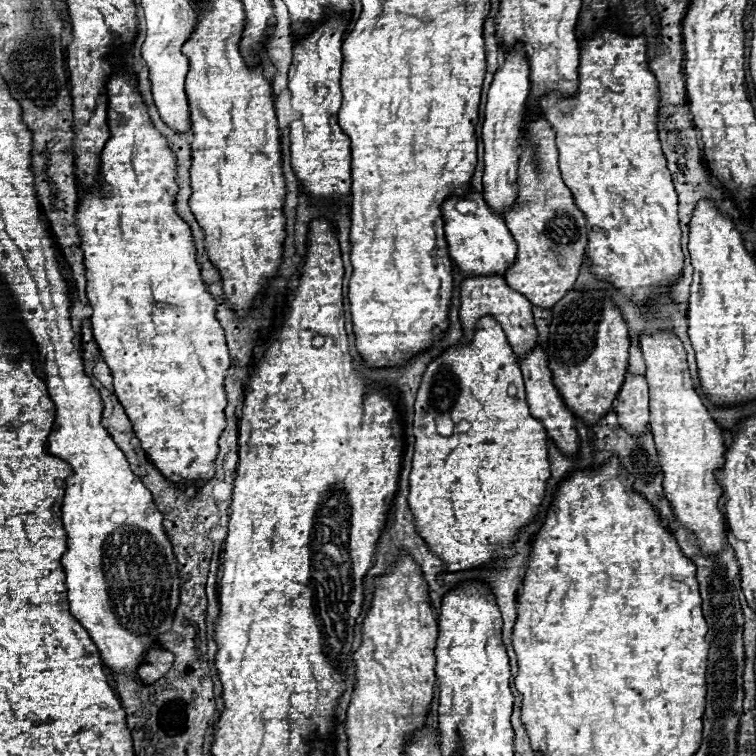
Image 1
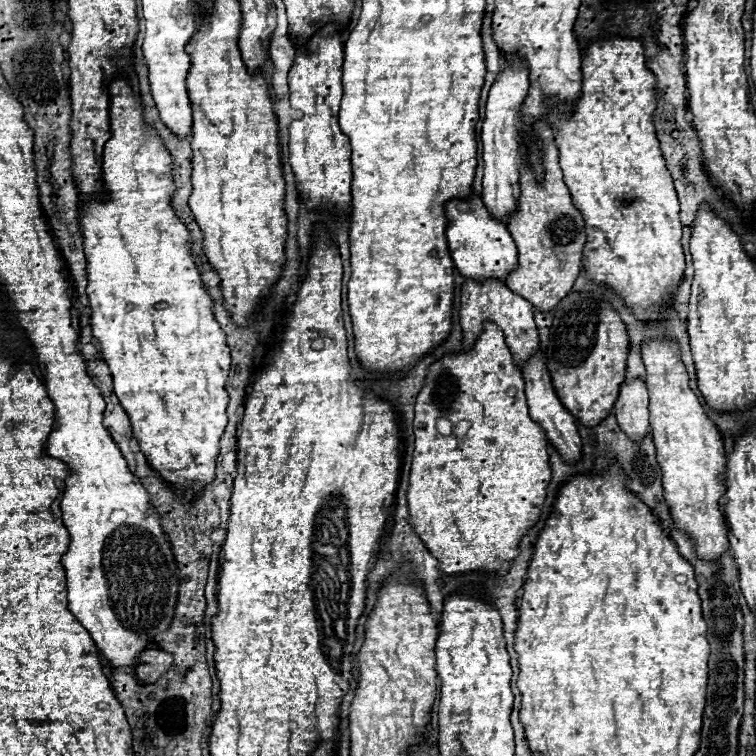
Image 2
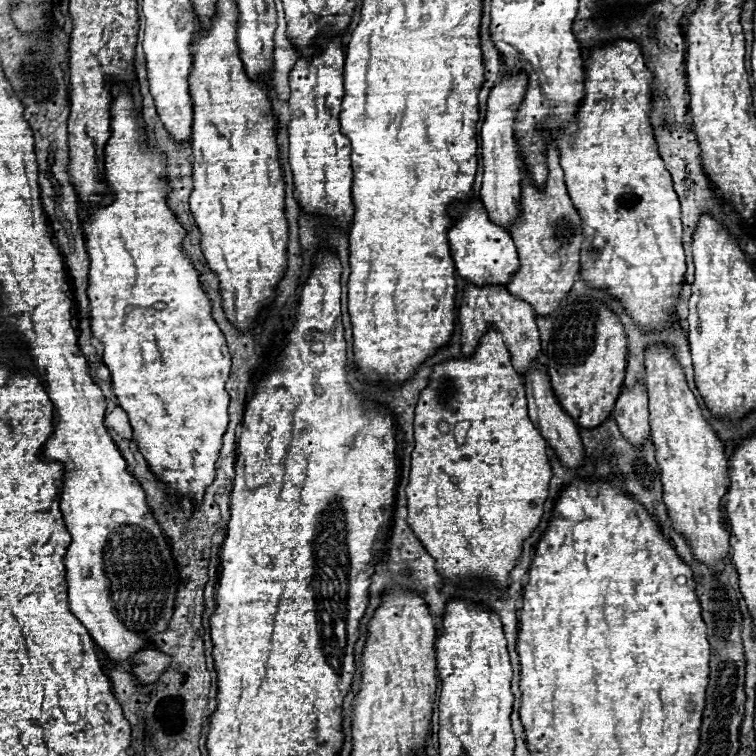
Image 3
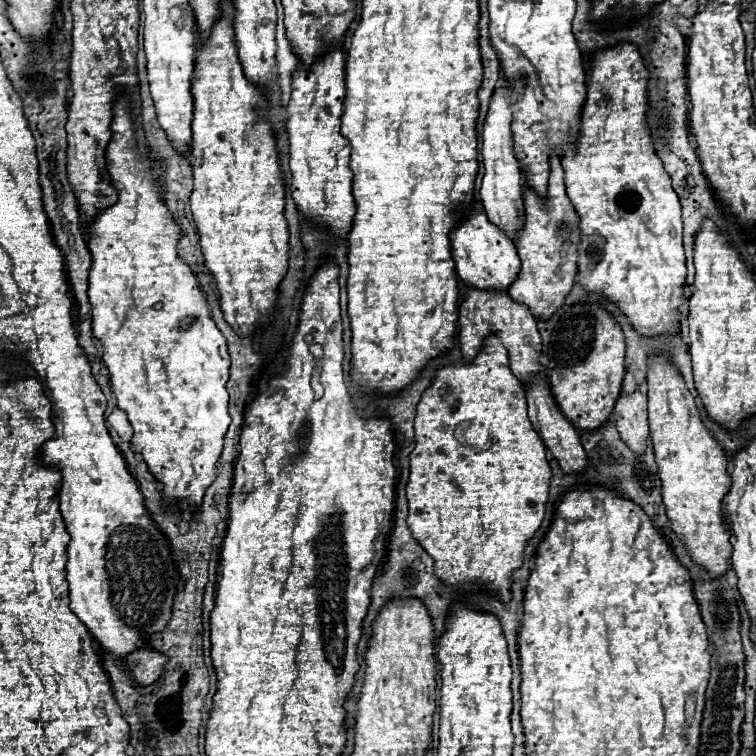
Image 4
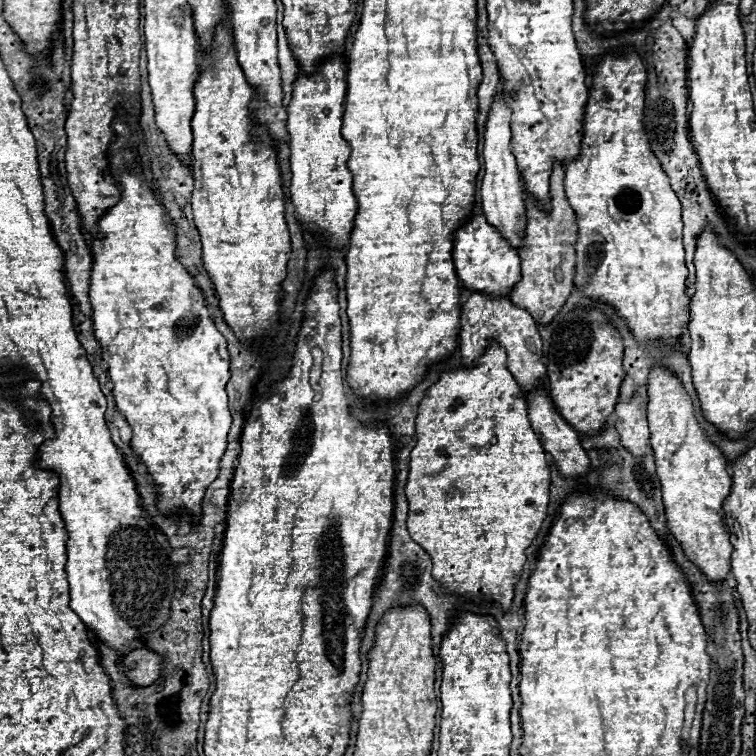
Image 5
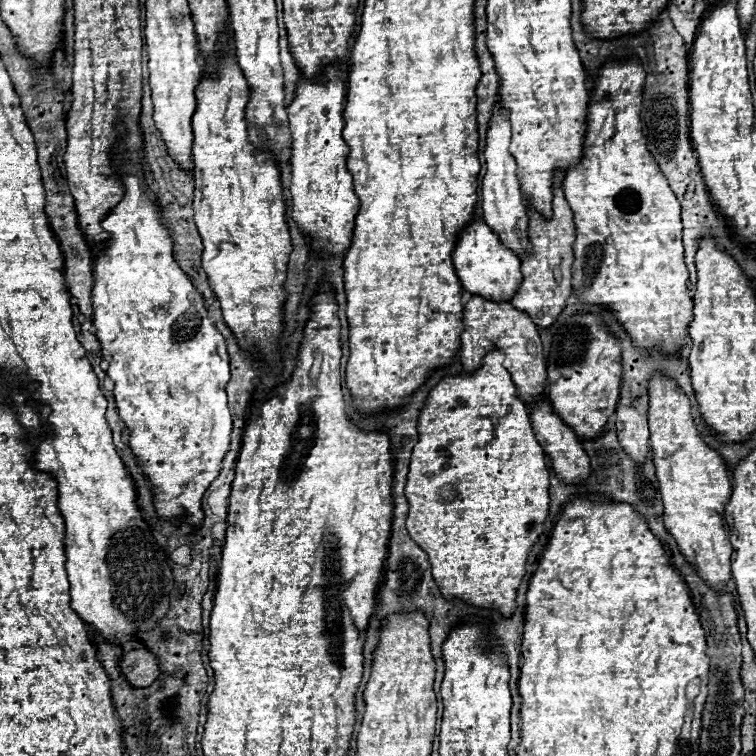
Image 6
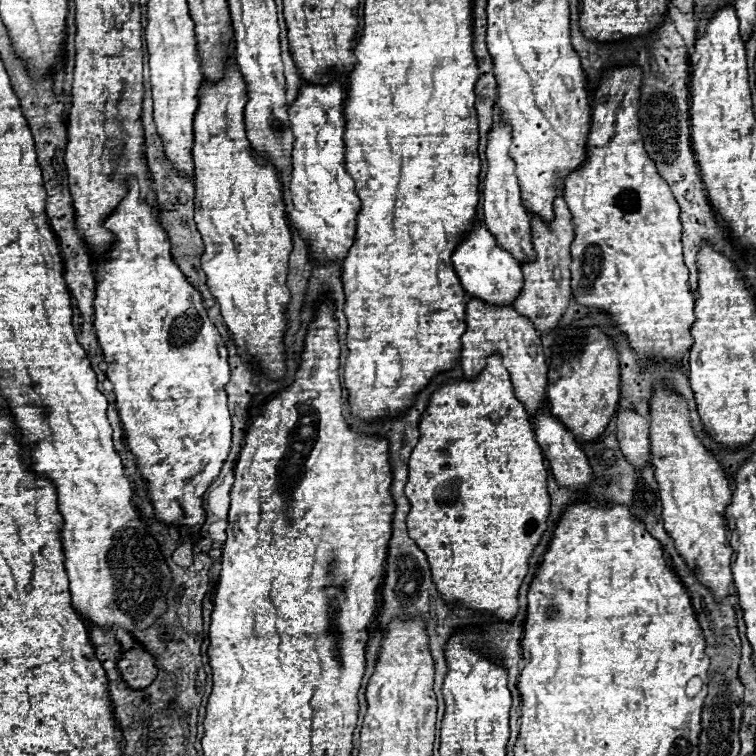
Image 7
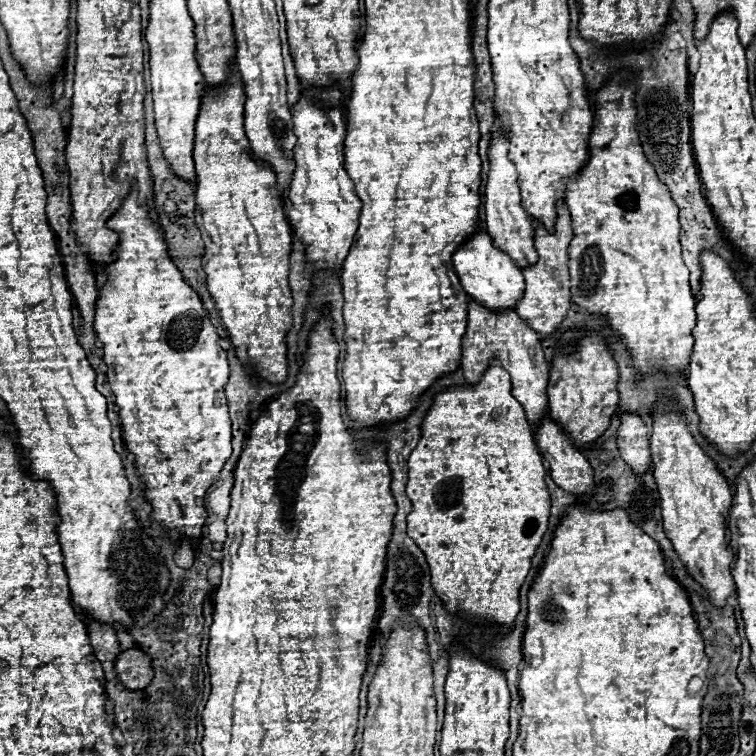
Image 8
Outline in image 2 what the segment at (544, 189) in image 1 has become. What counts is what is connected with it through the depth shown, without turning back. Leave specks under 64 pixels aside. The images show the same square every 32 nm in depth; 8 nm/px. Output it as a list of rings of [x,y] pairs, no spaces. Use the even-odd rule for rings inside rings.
[[[536,122],[534,134],[542,142],[546,176],[542,182],[536,182],[528,162],[522,162],[518,210],[508,220],[508,230],[518,246],[518,268],[510,272],[506,286],[516,294],[522,294],[522,298],[526,298],[538,312],[550,312],[572,290],[572,284],[580,274],[586,234],[582,214],[574,208],[570,192],[562,180],[554,130],[546,122]]]

